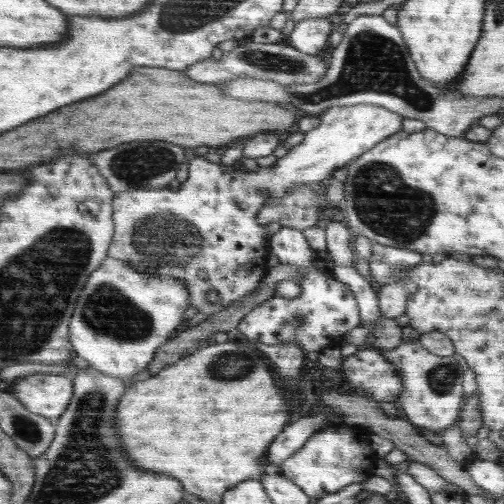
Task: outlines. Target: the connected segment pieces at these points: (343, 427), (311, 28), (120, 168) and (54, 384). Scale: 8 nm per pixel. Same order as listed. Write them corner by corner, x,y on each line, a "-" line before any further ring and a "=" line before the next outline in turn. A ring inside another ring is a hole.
334,422
330,427
318,430
299,451
280,463
280,474
300,486
306,495
319,500
351,484
364,483
374,470
374,460
376,454
370,446
370,438
358,436
346,422
=
329,18
304,19
295,24
288,43
300,52
316,55
320,48
326,46
330,32
332,24
=
162,140
132,141
89,154
96,168
115,192
166,187
176,178
179,164
186,161
184,147
=
34,374
18,378
10,392
30,412
58,419
71,404
72,380
64,375

